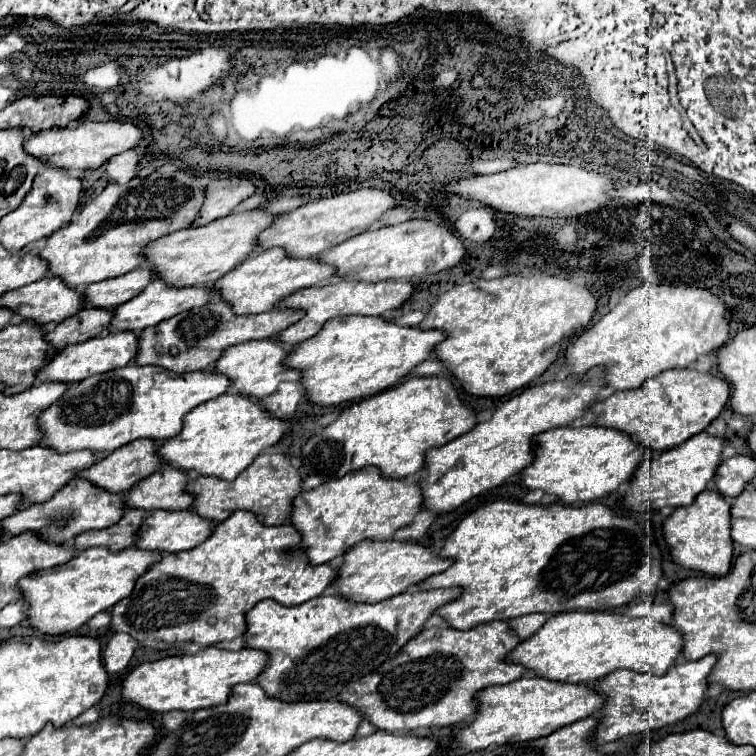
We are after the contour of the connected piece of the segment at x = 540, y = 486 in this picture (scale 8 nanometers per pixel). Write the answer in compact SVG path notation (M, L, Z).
M584 426L584 428L552 428L532 438L532 464L520 474L520 486L526 490L542 490L558 496L564 504L596 502L626 484L634 470L650 452L632 442L628 434L618 430Z

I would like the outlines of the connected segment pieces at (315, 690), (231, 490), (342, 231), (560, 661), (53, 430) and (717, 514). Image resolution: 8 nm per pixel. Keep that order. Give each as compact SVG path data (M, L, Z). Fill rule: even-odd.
M460 588L404 592L376 604L352 604L336 594L318 596L298 606L282 606L262 600L246 614L244 642L248 648L268 654L268 666L256 682L282 702L334 700L340 686L356 682L396 654L406 640L420 632L436 608L454 600Z
M260 454L254 462L236 476L236 480L212 480L212 478L192 478L186 488L186 494L194 496L194 504L190 506L200 518L210 522L222 522L236 510L252 512L262 520L264 526L280 526L288 520L292 498L302 492L302 476L290 464L290 458L284 454Z
M360 188L356 192L340 194L334 198L322 198L316 202L308 202L292 212L276 216L276 220L258 236L256 244L262 250L280 246L286 250L288 256L294 258L314 258L326 252L328 248L342 244L344 240L364 232L366 226L372 226L378 222L378 218L394 206L394 198L390 192L384 190L372 190L372 188Z
M574 610L550 616L534 636L518 644L506 660L522 664L534 676L546 680L588 684L618 668L662 676L680 658L680 648L682 636L668 624L612 612Z
M128 364L72 384L62 398L38 416L38 428L42 432L40 444L60 454L72 450L110 454L138 438L168 440L180 432L184 414L226 390L228 378L214 372L172 374L160 366Z
M704 490L690 506L676 508L662 524L664 542L674 564L702 572L706 576L724 576L732 566L732 538L730 538L730 502L716 490Z

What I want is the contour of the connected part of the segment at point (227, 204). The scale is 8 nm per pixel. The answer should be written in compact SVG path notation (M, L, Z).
M222 178L212 180L204 188L206 198L192 222L192 226L204 226L230 214L242 200L254 194L254 184L248 178Z

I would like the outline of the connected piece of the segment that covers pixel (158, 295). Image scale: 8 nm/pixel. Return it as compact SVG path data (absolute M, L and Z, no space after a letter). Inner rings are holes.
M154 280L138 296L134 296L132 300L114 308L114 316L112 316L112 322L108 326L108 332L126 332L126 330L140 332L142 328L156 326L162 320L168 320L180 312L204 306L210 300L218 300L218 294L210 288L166 288L166 284L162 280Z

